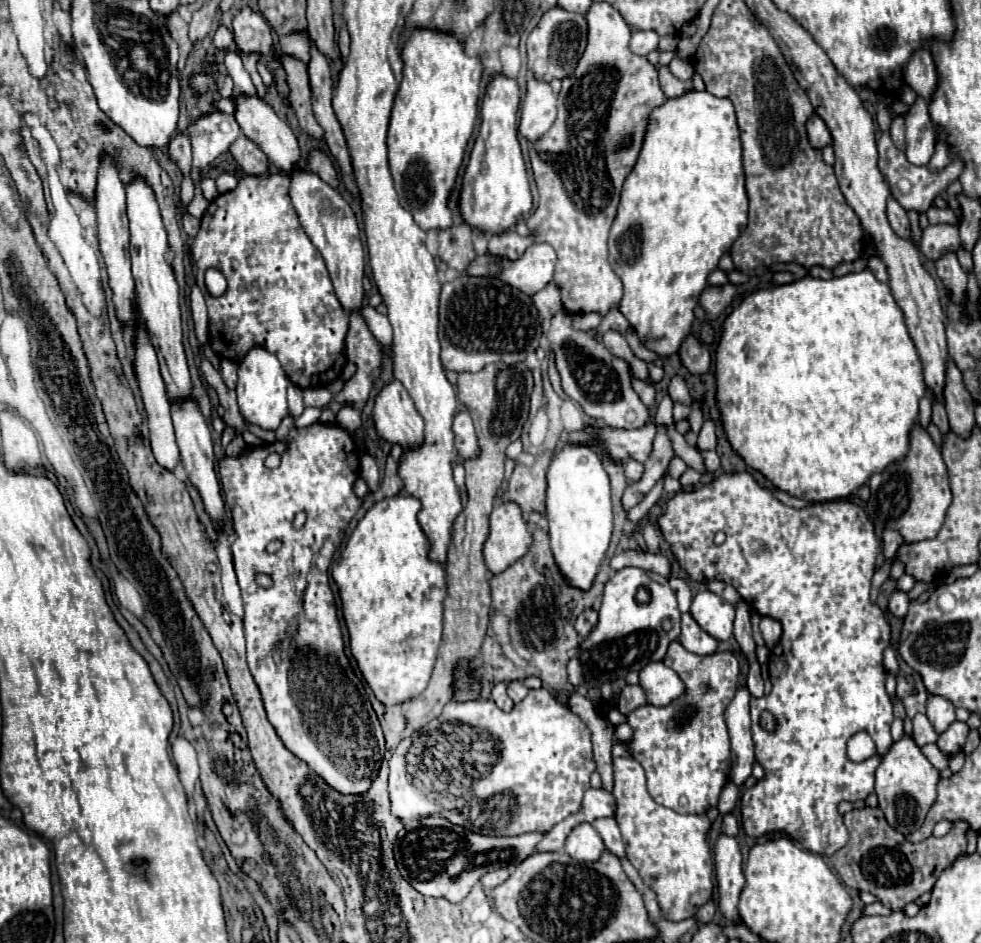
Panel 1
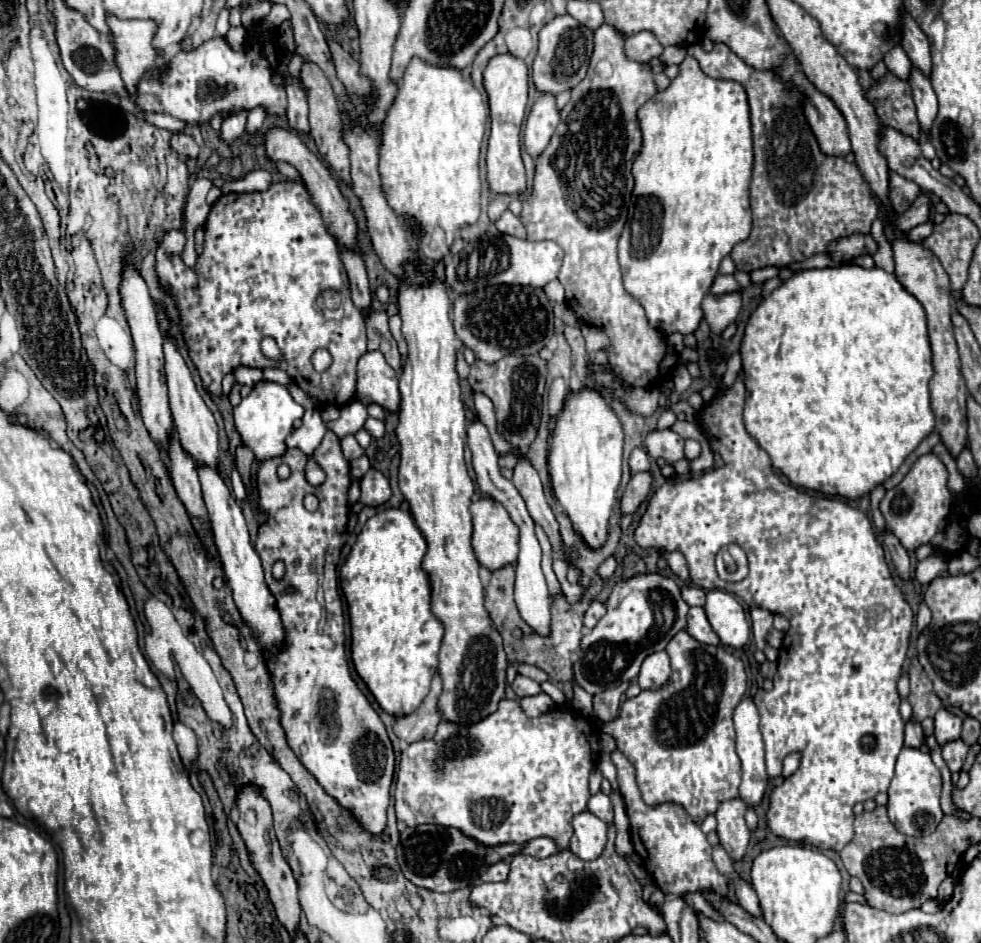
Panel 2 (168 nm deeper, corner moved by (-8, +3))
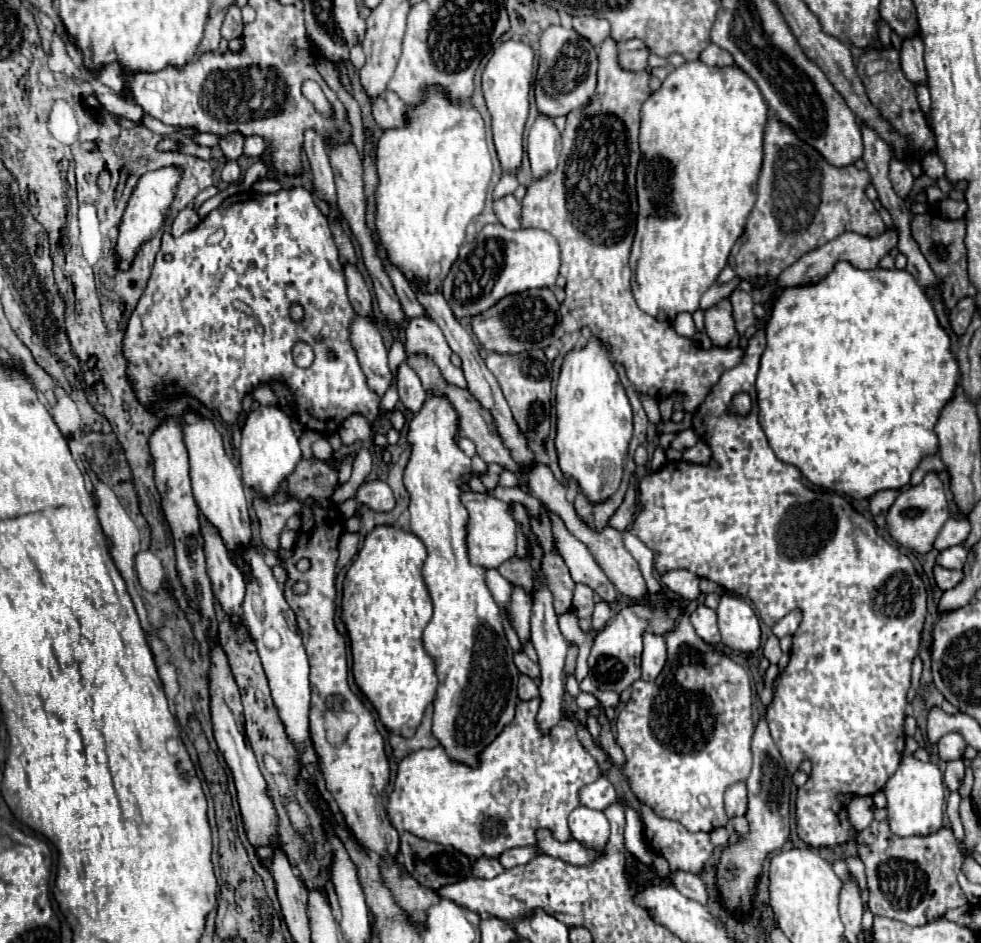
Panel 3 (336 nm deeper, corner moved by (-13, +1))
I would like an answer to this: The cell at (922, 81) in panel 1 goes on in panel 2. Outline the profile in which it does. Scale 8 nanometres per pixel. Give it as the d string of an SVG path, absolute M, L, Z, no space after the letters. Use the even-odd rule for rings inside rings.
M903 12L903 40L901 40L903 50L907 52L911 64L923 72L925 76L931 74L931 46L923 30L917 26L917 22Z

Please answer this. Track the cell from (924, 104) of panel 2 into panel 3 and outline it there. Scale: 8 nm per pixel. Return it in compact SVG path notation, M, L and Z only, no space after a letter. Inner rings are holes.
M918 34L912 38L904 38L900 48L900 64L906 78L912 84L926 84L926 66L922 54L924 54L924 44Z

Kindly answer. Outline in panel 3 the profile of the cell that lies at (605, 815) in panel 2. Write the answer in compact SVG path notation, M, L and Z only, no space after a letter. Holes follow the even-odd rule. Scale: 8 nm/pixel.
M600 776L596 782L590 782L590 786L584 786L580 790L580 804L594 810L604 810L614 800L616 800L616 790L604 776Z

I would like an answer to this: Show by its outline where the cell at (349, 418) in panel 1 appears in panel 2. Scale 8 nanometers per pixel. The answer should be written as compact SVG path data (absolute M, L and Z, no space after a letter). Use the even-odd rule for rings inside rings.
M367 418L365 420L365 426L363 426L373 438L381 438L385 434L385 426L381 420L375 420L375 418Z

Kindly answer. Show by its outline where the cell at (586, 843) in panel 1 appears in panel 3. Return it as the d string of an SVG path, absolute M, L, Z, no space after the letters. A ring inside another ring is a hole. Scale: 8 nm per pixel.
M578 806L570 814L570 832L576 840L584 842L586 846L602 848L610 836L610 824L600 810L590 810L586 806Z

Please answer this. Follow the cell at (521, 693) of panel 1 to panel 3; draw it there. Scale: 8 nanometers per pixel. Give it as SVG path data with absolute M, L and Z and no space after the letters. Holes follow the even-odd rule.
M520 676L518 680L518 696L520 700L534 700L538 698L538 686L534 684L534 680L530 676Z

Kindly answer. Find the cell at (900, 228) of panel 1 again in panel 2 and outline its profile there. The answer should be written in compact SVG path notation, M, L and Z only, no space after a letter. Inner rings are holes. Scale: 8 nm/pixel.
M897 172L889 174L889 190L891 190L891 204L897 214L905 212L921 192L917 184L913 184L911 180L905 180Z

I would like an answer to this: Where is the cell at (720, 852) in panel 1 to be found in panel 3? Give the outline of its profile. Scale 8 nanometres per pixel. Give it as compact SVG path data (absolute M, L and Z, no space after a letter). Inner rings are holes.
M734 782L734 784L730 784L726 788L724 804L726 804L728 818L732 818L732 816L744 816L746 814L746 782Z

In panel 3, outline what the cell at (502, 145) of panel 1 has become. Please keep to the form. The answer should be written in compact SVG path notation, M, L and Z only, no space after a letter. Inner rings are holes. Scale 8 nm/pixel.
M522 40L502 42L482 72L482 90L488 112L492 116L492 132L496 152L504 172L518 172L522 162L522 132L528 118L528 92L530 92L534 64L534 50Z

